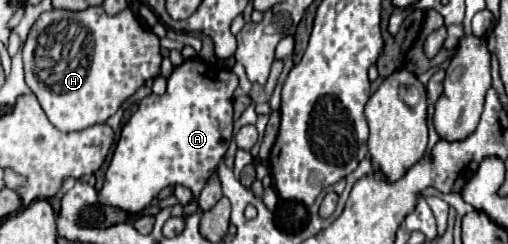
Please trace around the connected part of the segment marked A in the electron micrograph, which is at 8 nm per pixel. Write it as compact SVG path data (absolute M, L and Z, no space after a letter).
M198 58L174 68L168 78L168 90L162 96L146 96L122 128L104 186L98 194L100 202L136 214L148 206L162 188L184 184L192 191L193 198L183 206L182 217L192 215L197 209L200 190L224 158L232 140L232 94L236 86L238 78L232 70L216 70Z

